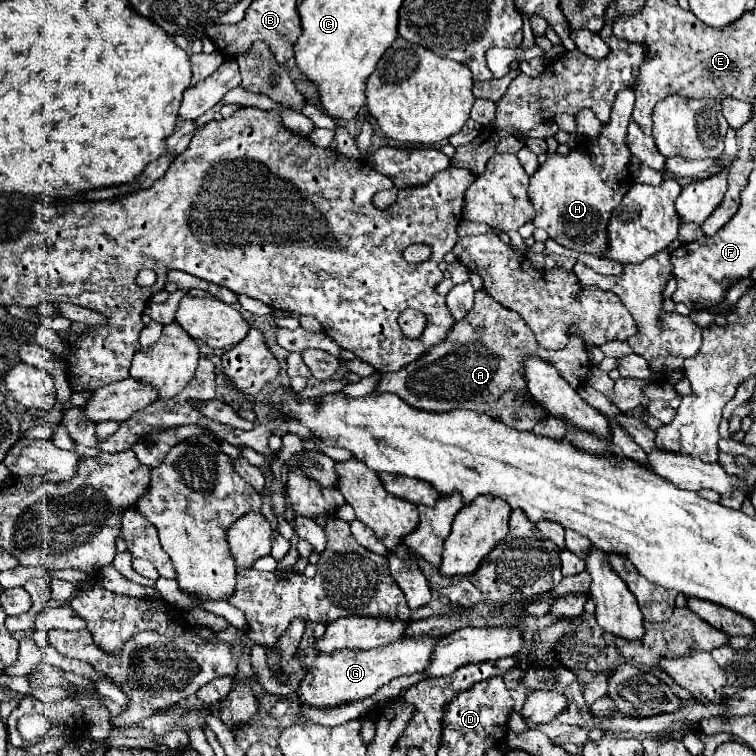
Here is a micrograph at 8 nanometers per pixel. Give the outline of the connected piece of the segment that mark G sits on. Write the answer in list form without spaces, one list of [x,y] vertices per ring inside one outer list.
[[[440,637],[400,639],[396,643],[372,649],[372,651],[334,651],[332,655],[318,655],[298,687],[298,703],[312,707],[336,707],[346,701],[360,701],[372,697],[382,685],[396,677],[424,671],[428,659]]]

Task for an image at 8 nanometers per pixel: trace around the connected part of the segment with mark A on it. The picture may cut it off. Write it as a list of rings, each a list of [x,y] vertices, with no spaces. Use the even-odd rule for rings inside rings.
[[[476,291],[474,307],[470,313],[452,325],[446,339],[430,347],[420,359],[402,367],[396,373],[382,373],[378,391],[396,393],[412,407],[424,411],[452,411],[452,409],[472,409],[488,413],[508,427],[520,431],[532,429],[548,412],[539,404],[530,403],[532,396],[526,387],[524,377],[524,359],[540,357],[564,375],[572,389],[580,389],[586,383],[586,377],[592,369],[584,339],[580,335],[570,335],[570,341],[560,351],[544,349],[536,343],[536,337],[530,327],[506,307],[500,307],[486,291]]]

